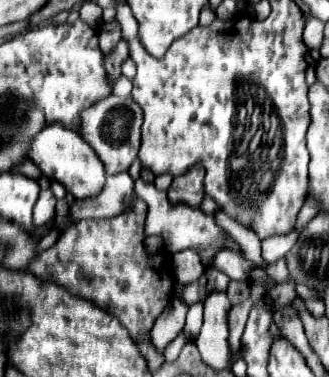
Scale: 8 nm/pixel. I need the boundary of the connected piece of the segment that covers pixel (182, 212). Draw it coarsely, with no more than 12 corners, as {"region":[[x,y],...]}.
{"region":[[143,179],[135,193],[147,203],[145,235],[165,249],[195,249],[203,265],[223,249],[225,231],[213,215],[171,203]]}

